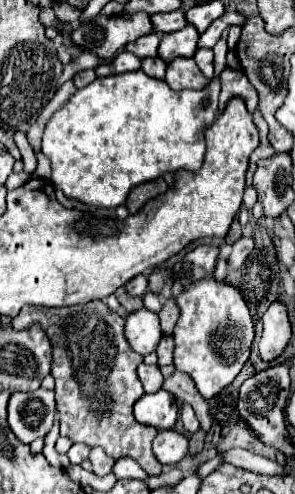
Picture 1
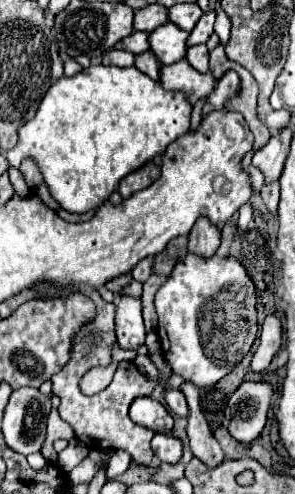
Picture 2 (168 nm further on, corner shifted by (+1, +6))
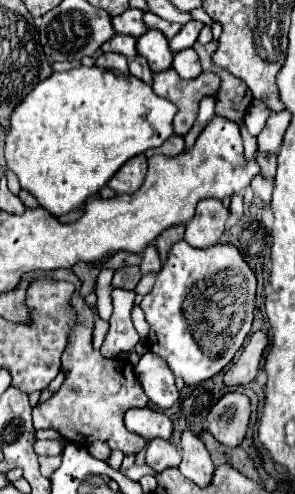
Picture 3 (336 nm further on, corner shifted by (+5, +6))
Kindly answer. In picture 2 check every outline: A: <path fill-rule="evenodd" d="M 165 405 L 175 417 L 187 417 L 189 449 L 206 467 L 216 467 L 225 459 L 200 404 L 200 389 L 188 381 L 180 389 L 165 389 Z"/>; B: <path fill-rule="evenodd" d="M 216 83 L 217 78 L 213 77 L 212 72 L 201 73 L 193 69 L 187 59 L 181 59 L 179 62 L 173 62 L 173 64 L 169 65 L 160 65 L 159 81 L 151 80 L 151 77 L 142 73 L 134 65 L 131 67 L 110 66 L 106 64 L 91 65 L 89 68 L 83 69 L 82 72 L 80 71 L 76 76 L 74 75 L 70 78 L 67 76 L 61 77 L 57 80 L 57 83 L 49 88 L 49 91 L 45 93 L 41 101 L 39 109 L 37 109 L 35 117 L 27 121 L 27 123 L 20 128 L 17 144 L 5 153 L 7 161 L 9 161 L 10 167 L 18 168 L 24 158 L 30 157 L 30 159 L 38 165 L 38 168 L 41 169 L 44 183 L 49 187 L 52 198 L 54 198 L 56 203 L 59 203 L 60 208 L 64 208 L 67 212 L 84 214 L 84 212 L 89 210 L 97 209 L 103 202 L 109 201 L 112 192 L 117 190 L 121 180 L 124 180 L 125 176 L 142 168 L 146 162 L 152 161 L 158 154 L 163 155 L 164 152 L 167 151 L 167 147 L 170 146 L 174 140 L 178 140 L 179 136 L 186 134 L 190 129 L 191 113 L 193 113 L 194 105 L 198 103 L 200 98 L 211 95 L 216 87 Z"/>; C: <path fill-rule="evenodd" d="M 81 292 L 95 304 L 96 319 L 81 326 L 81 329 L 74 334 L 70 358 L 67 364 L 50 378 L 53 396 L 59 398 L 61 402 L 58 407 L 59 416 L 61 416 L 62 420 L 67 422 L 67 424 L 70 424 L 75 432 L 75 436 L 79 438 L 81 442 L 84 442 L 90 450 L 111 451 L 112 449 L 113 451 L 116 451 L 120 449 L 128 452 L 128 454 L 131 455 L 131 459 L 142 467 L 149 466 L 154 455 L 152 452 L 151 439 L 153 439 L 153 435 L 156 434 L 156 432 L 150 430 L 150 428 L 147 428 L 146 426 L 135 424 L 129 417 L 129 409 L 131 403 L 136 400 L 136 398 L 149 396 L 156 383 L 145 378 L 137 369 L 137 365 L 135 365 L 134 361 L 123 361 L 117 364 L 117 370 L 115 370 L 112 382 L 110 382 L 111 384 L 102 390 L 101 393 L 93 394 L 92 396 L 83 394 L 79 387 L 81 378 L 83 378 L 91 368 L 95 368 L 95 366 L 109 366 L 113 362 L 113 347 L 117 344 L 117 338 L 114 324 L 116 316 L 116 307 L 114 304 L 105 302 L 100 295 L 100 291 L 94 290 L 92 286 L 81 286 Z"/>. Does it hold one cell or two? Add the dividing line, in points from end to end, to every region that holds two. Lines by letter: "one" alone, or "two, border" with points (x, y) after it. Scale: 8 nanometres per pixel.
A: two, border (180, 388), (188, 407), (187, 417)
B: two, border (160, 80), (160, 83), (166, 89), (181, 90), (193, 105)
C: one

